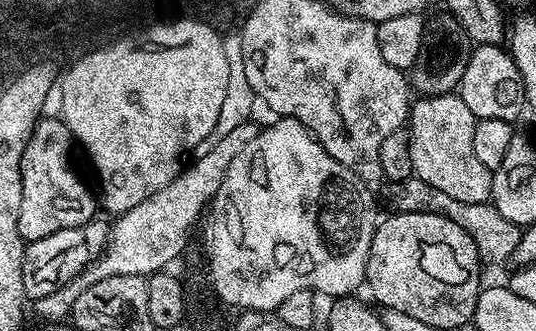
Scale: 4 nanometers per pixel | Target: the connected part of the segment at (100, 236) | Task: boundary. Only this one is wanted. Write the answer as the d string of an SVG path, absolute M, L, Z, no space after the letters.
M96 218L88 224L57 230L57 234L49 234L49 238L30 241L24 250L23 266L23 285L27 297L32 301L40 300L45 294L53 294L53 290L65 286L77 274L86 270L103 253L108 231L108 221Z

